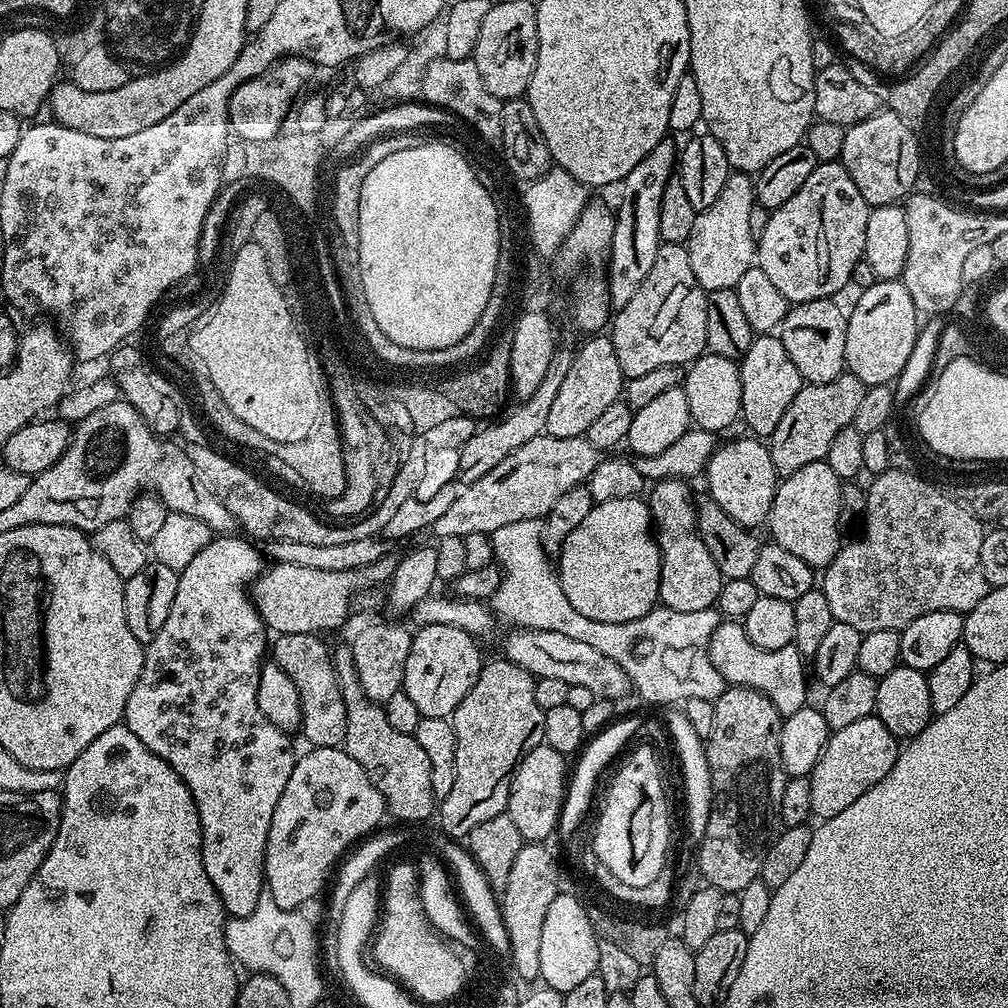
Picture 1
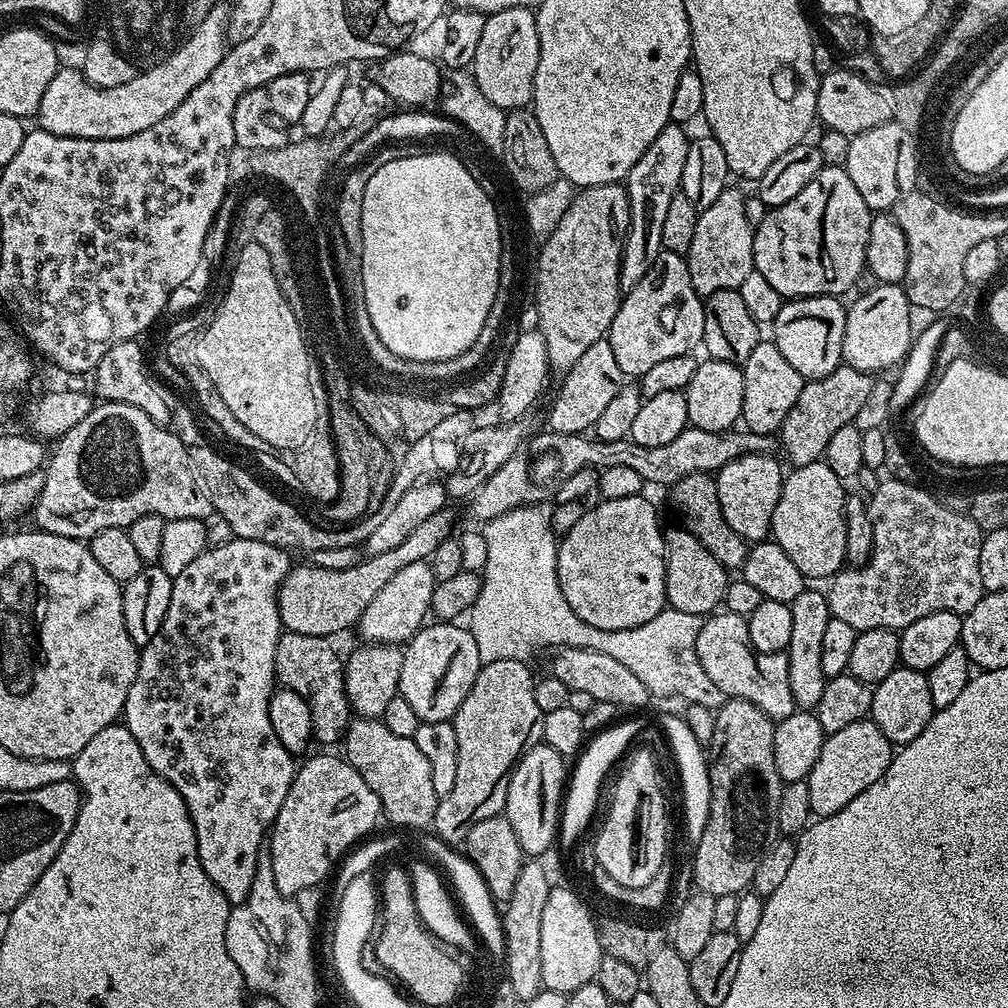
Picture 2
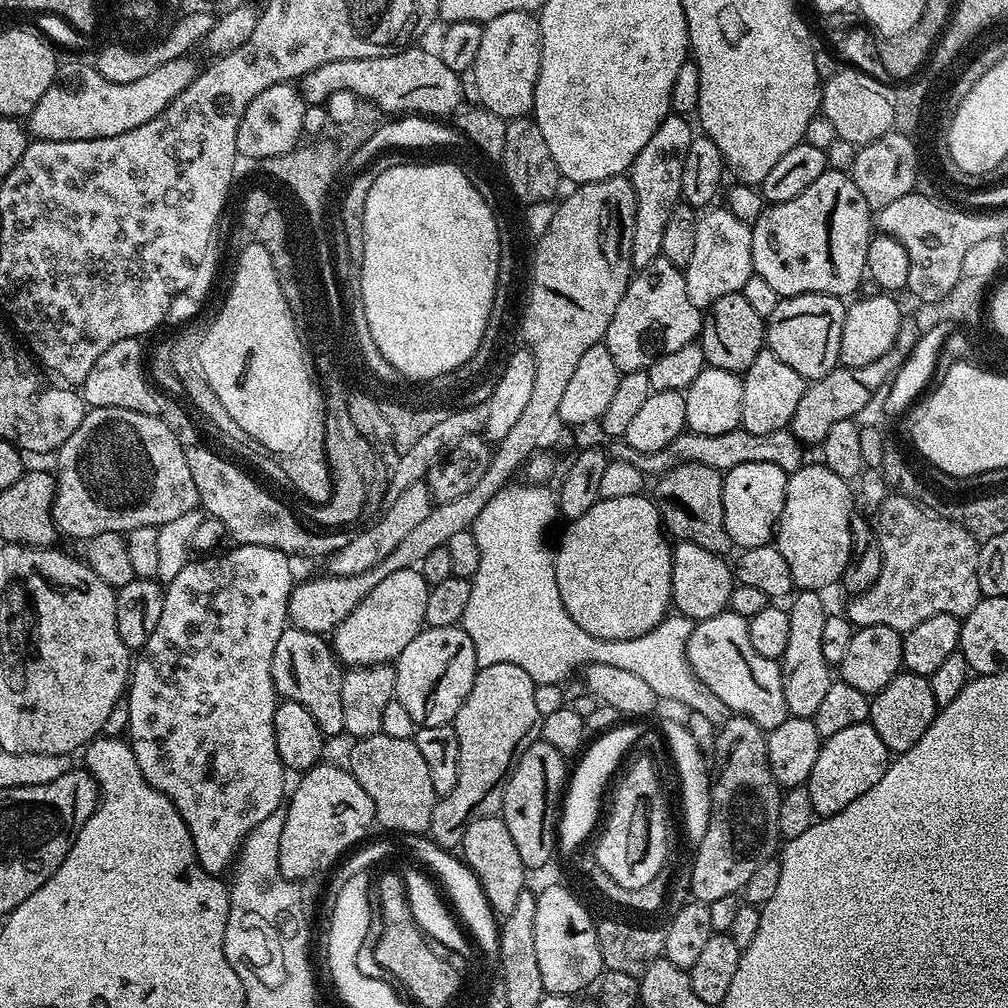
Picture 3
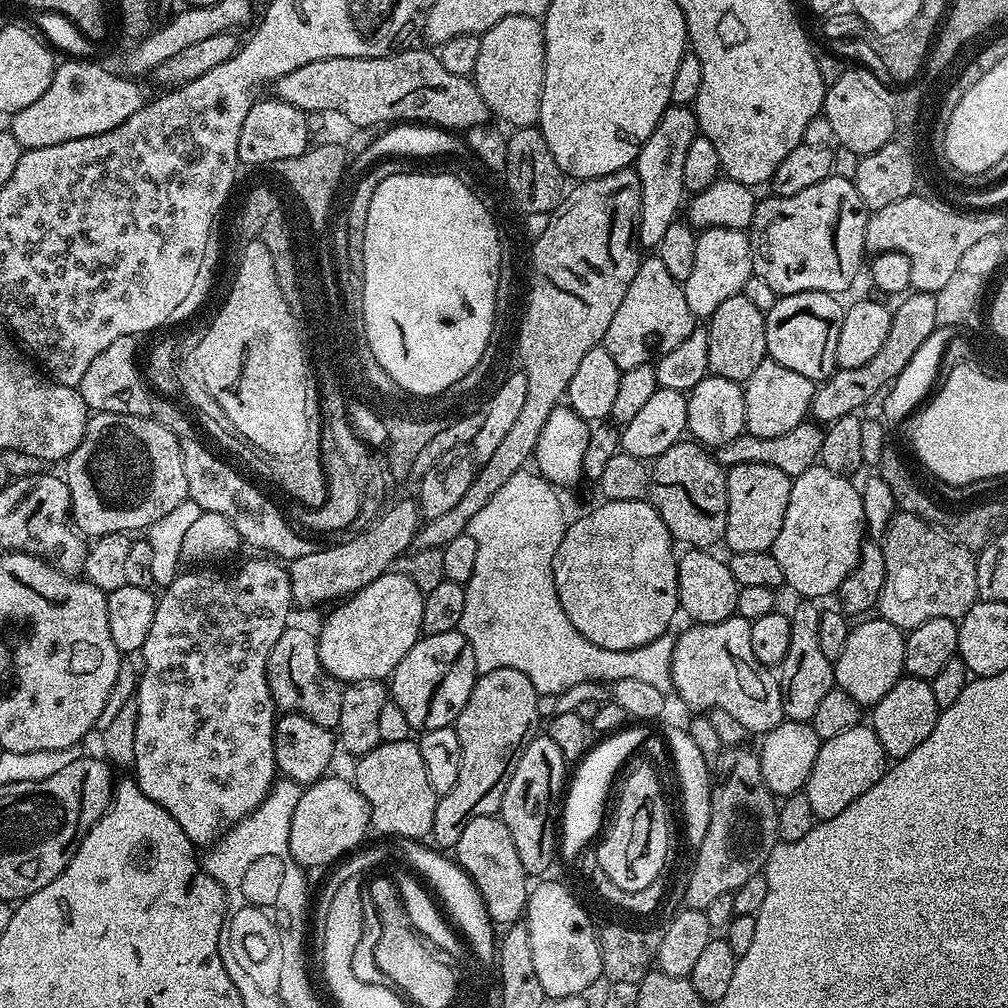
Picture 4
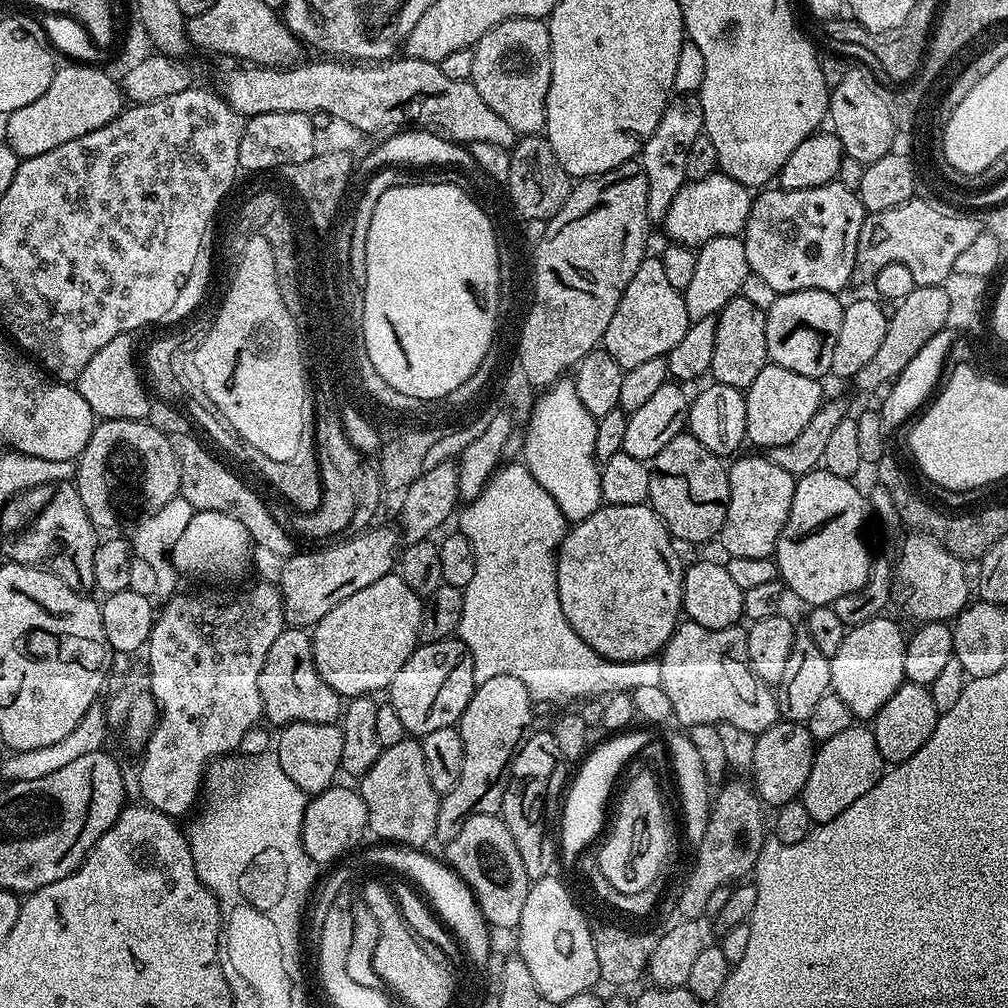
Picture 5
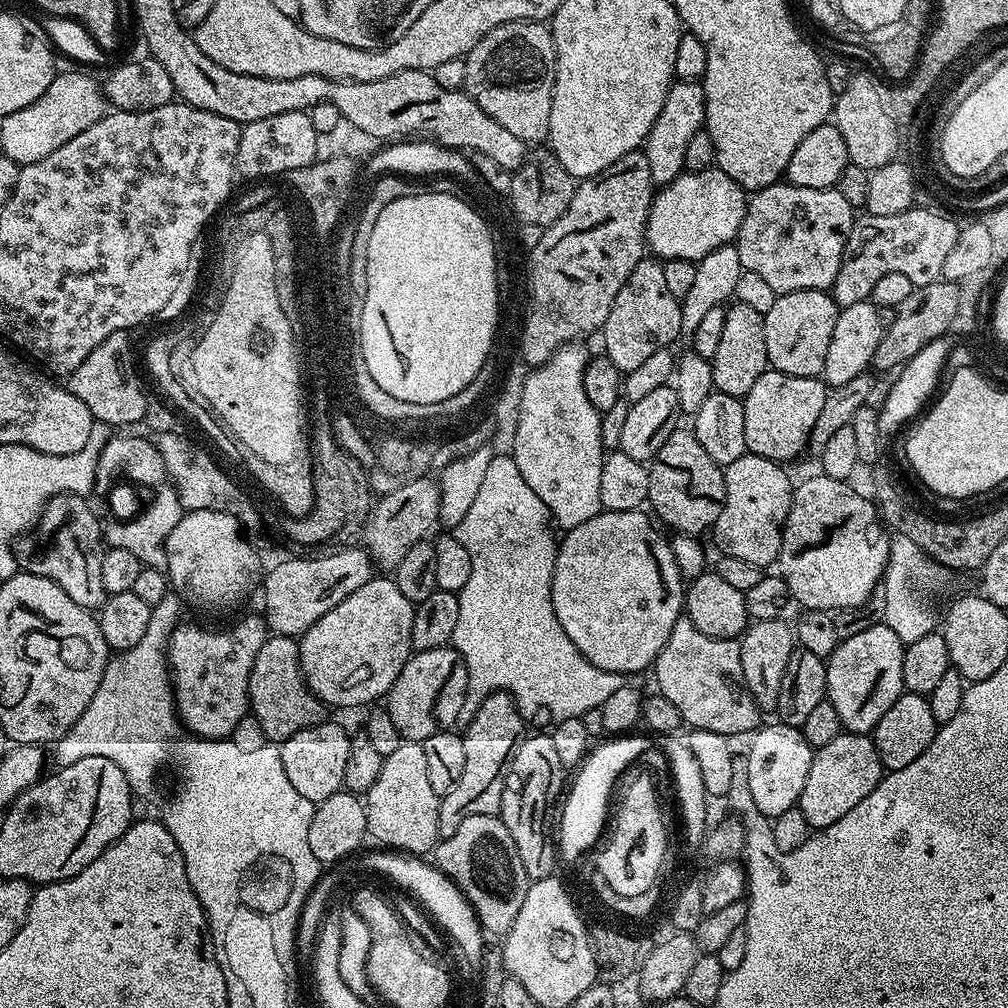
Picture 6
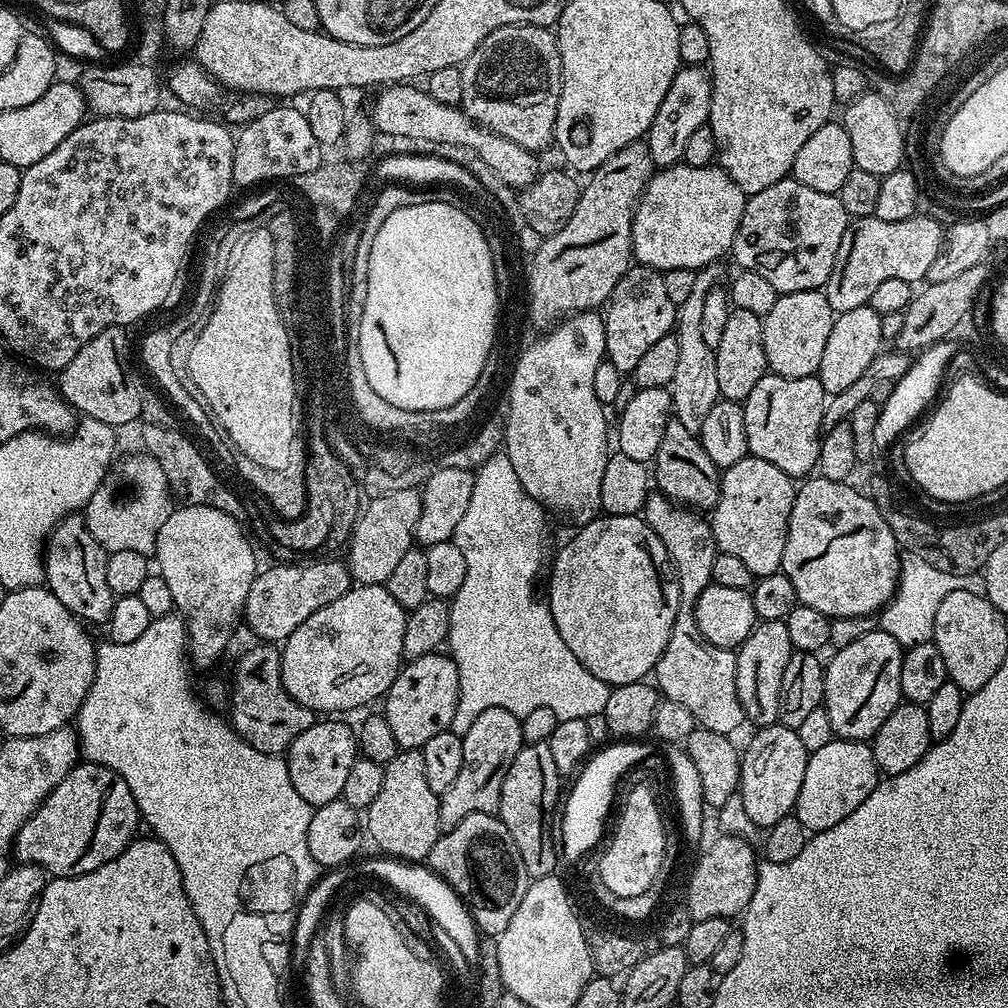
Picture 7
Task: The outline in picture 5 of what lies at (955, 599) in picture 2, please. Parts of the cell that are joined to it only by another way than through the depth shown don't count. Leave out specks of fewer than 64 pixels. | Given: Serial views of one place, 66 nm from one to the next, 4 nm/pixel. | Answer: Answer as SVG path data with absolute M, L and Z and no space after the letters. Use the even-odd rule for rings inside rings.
M908 534L903 537L899 545L900 557L894 560L894 580L898 585L898 598L904 603L904 608L916 619L916 622L929 624L930 622L952 622L960 615L963 608L970 603L968 597L968 572L965 561L946 550L932 536L923 534Z

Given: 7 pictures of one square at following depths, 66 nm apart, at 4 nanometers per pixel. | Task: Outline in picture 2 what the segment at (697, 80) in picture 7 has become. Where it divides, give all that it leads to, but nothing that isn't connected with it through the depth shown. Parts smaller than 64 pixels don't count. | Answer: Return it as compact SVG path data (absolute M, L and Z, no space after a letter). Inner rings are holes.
M669 122L646 146L646 154L634 162L634 166L628 171L626 187L628 201L630 202L630 220L628 233L624 239L624 252L620 256L620 287L627 290L638 286L642 282L646 270L658 258L662 251L662 225L666 219L666 209L670 207L670 198L674 198L680 192L682 182L682 170L686 167L686 150L690 139L681 125Z

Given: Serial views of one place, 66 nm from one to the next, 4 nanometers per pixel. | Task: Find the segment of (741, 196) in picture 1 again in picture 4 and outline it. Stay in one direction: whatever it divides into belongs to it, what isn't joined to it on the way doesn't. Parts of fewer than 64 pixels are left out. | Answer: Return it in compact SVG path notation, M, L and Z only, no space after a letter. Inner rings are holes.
M705 228L697 235L696 249L694 250L694 271L690 278L682 281L686 294L686 306L690 306L693 317L707 318L726 302L726 298L734 298L743 293L746 282L753 276L752 255L750 254L750 242L747 231L739 228Z

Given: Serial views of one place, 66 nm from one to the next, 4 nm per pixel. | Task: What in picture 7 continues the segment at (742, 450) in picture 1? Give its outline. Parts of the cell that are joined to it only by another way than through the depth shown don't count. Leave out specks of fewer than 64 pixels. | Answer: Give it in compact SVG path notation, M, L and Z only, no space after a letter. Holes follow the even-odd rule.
M751 454L723 469L720 497L710 512L712 537L716 539L717 549L734 554L734 558L750 569L754 578L781 571L782 550L786 550L786 534L796 489L793 477L778 470L778 466L771 462L762 462L762 458Z

